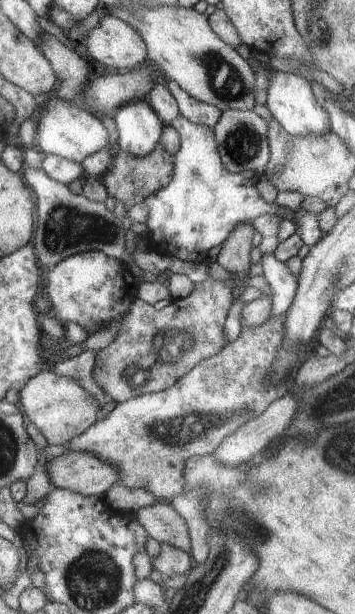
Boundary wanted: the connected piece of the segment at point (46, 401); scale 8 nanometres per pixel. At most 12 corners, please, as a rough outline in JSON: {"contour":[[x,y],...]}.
{"contour":[[46,370],[19,393],[26,422],[66,445],[99,419],[81,380]]}

